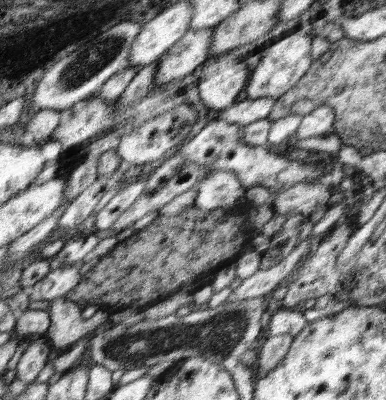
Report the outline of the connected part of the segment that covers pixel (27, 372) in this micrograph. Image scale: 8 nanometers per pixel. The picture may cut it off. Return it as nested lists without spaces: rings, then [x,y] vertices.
[[[46,336],[39,337],[37,341],[24,351],[18,366],[16,367],[16,378],[22,384],[30,384],[38,377],[42,367],[46,365],[48,356],[50,356],[50,343]]]

